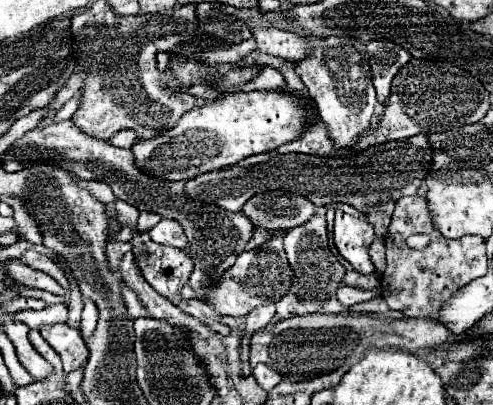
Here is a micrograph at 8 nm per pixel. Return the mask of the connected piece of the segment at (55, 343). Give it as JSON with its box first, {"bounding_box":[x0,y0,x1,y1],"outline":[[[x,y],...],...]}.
{"bounding_box":[40,323,89,373],"outline":[[[67,323],[44,325],[40,328],[40,334],[61,355],[65,373],[77,369],[89,357],[89,351],[81,339],[81,331],[69,327]]]}

